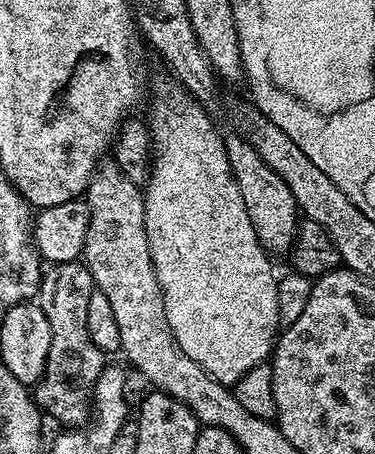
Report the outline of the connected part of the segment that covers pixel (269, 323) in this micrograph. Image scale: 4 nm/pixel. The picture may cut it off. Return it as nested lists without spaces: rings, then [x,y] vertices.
[[[175,81],[160,83],[152,95],[152,108],[148,111],[146,122],[148,132],[152,135],[152,157],[150,160],[150,174],[144,191],[146,205],[146,237],[150,241],[150,257],[154,261],[154,273],[158,277],[158,285],[162,289],[162,297],[166,305],[166,321],[170,321],[170,329],[174,333],[174,341],[182,345],[182,353],[190,357],[190,361],[198,361],[210,377],[219,383],[235,385],[250,369],[265,362],[271,356],[278,332],[282,324],[278,317],[278,275],[272,272],[269,252],[264,250],[258,241],[254,225],[250,221],[250,213],[246,213],[246,201],[242,201],[242,193],[238,193],[238,181],[234,181],[234,173],[230,169],[230,161],[226,157],[226,145],[222,131],[212,124],[208,116],[209,108],[194,98],[187,87],[180,86]]]

